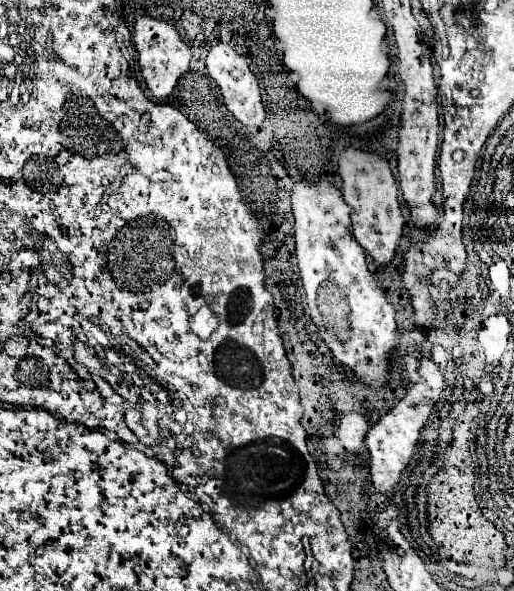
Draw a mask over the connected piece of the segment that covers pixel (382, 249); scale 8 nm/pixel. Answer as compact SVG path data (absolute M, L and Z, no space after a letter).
M346 147L338 159L338 173L342 177L342 193L344 201L352 209L352 233L356 241L372 255L372 259L380 265L386 265L394 259L398 241L402 237L404 217L398 205L398 187L396 179L390 171L390 163L386 157L360 151L354 147Z

